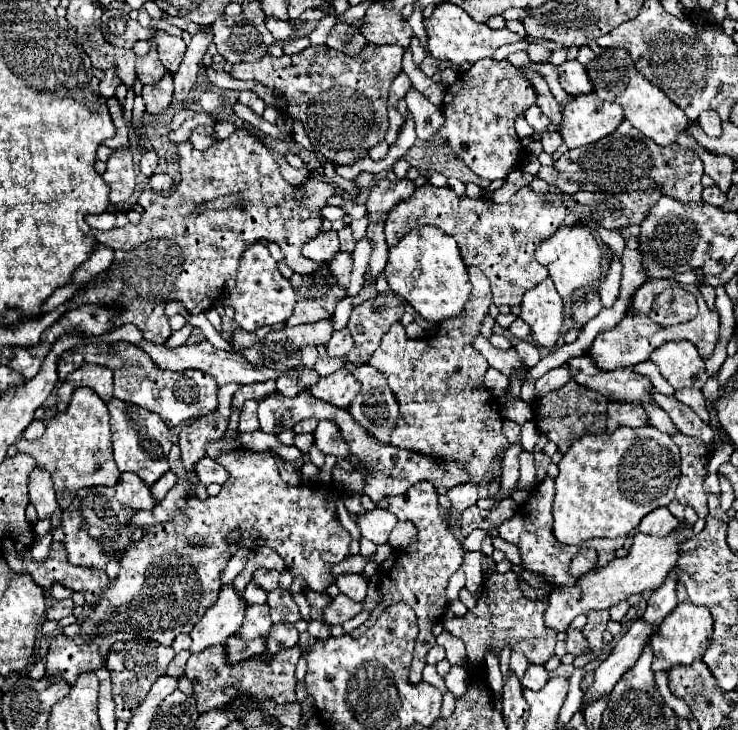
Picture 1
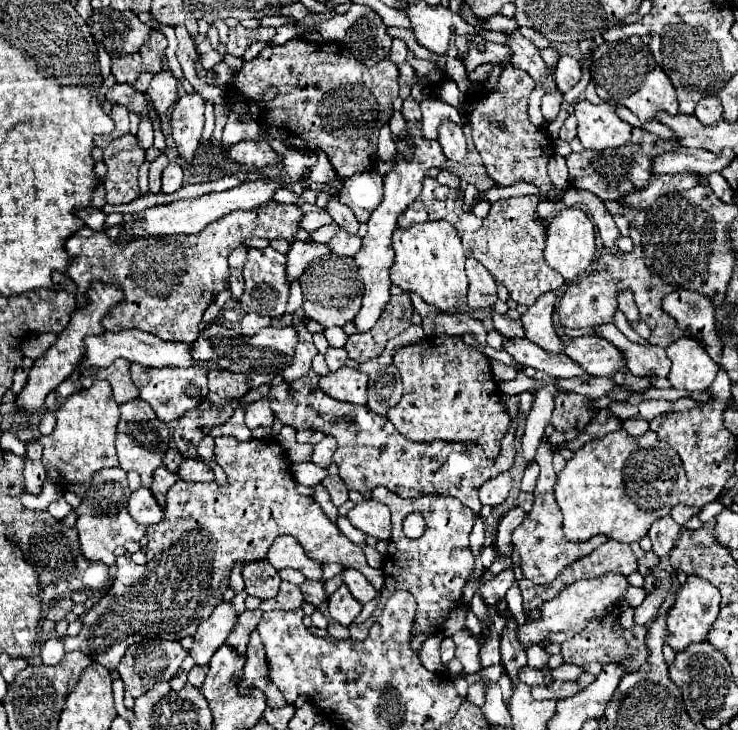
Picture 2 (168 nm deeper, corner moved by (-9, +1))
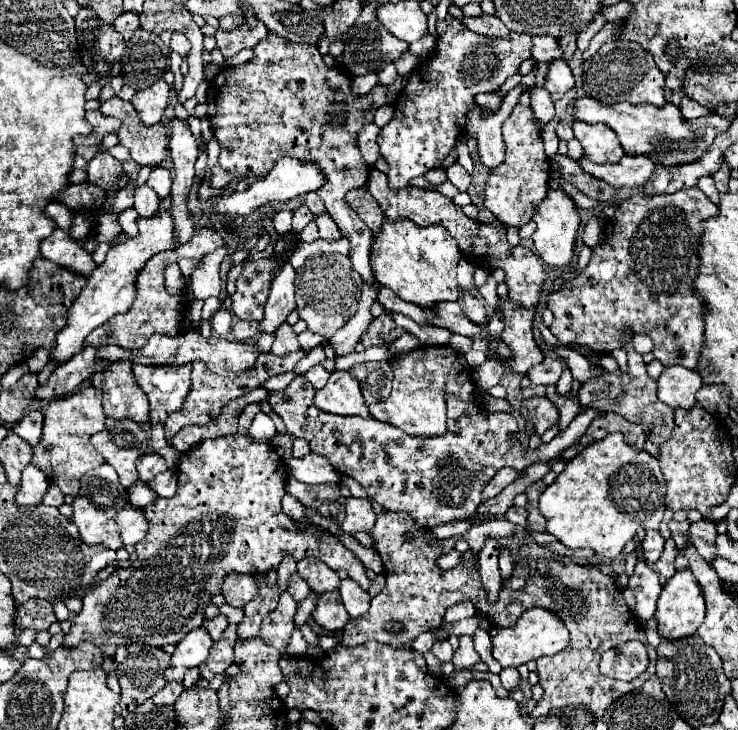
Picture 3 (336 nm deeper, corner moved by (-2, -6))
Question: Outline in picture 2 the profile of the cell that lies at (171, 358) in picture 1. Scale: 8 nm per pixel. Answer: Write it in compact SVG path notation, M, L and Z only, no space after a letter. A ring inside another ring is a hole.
M138 330L104 332L104 334L98 334L98 336L88 336L84 340L84 346L86 346L86 352L80 358L80 366L82 368L90 368L90 366L106 368L116 358L126 358L130 362L140 362L142 366L148 366L148 368L188 368L192 364L202 364L206 368L218 368L216 364L210 364L210 362L196 362L196 360L192 360L190 344L164 342L164 340L158 340L156 336L150 336L148 332L138 332Z

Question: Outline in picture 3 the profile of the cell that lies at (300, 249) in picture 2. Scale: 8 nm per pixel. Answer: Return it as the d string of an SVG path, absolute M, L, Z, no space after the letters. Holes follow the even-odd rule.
M285 263L271 283L271 293L265 305L265 319L261 321L261 331L273 333L279 325L285 323L287 315L295 309L293 279L295 269L291 267L291 263Z

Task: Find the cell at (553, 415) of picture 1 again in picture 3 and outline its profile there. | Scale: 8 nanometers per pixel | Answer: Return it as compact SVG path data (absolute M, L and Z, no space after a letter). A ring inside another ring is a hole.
M547 397L525 399L525 403L521 403L521 413L525 417L529 413L529 419L535 423L537 435L543 435L547 429L555 427L559 421L559 409Z

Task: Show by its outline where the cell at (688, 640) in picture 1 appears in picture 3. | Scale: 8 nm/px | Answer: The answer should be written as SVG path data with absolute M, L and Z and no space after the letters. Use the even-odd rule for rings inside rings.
M689 569L677 571L665 583L665 587L663 587L661 595L659 595L659 601L657 601L655 619L659 623L659 635L663 639L671 639L671 641L689 637L699 629L699 625L705 619L705 599L703 599L703 593L701 593L701 587L699 587L697 579L693 577L693 573Z

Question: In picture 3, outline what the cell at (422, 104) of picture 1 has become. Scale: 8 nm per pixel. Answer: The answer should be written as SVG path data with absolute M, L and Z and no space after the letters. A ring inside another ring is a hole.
M455 161L455 163L453 163L445 173L447 173L447 179L449 179L449 181L459 189L459 191L467 191L471 179L469 179L469 173L467 173L467 171L457 163L457 161Z

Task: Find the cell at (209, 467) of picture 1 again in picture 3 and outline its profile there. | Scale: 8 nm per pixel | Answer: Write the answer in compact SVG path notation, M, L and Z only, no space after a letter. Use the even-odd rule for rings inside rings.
M165 471L163 475L157 475L149 485L159 497L171 497L177 491L177 479L175 479L175 473L171 473L171 471Z

